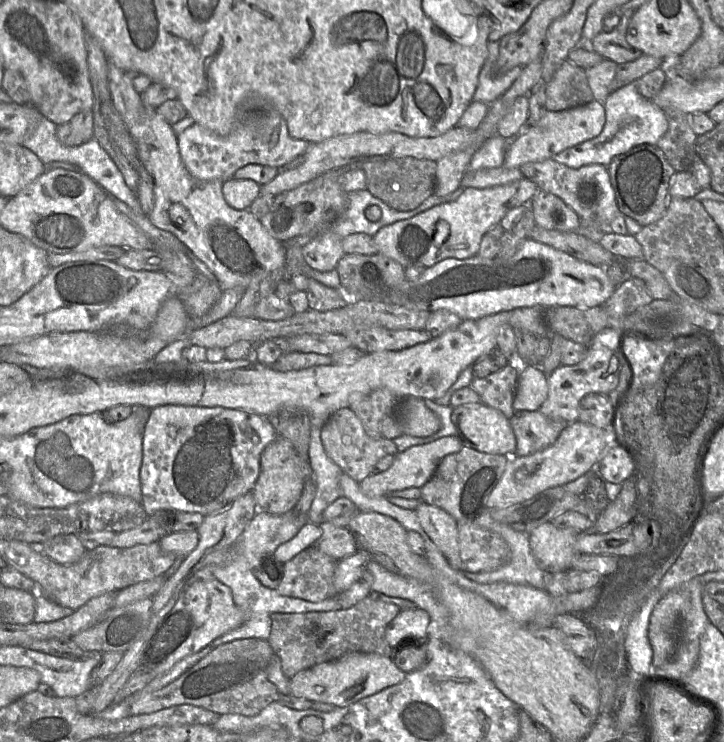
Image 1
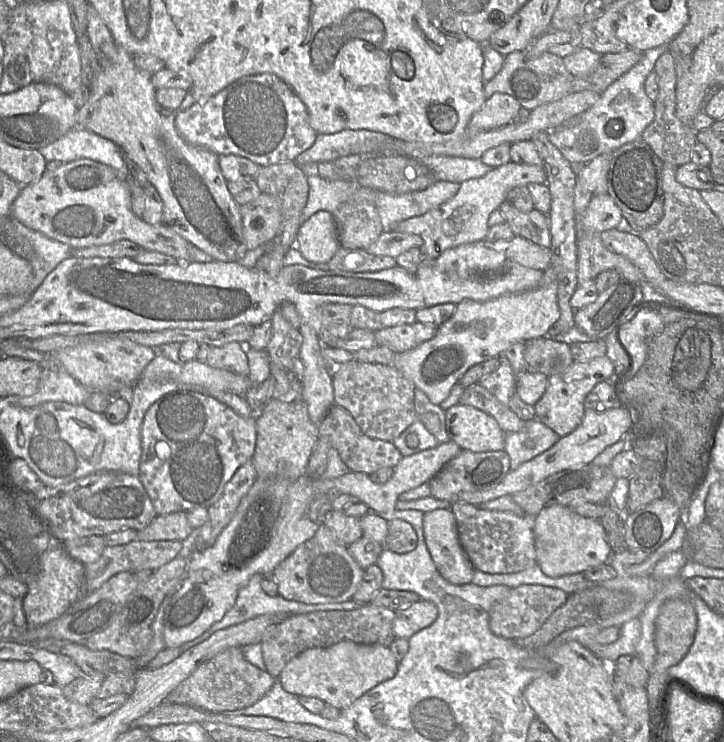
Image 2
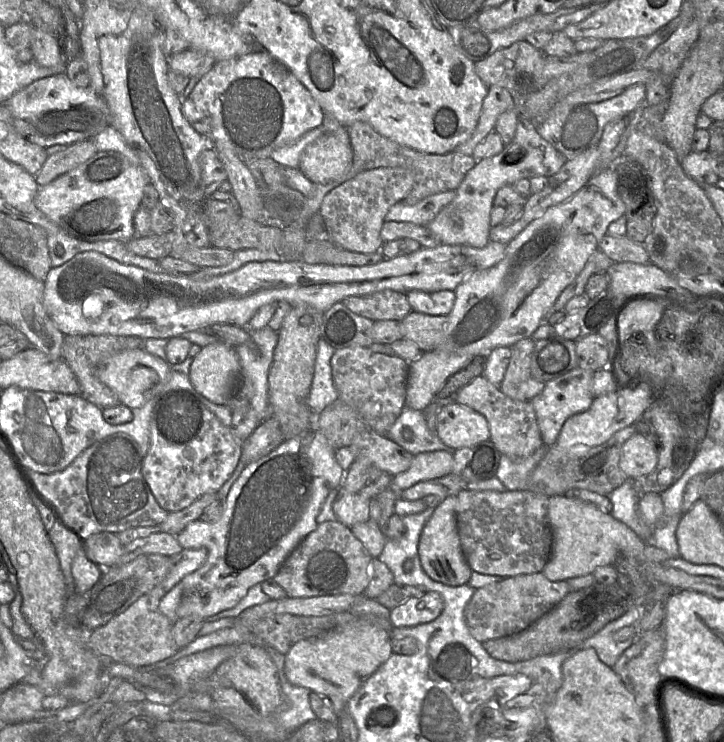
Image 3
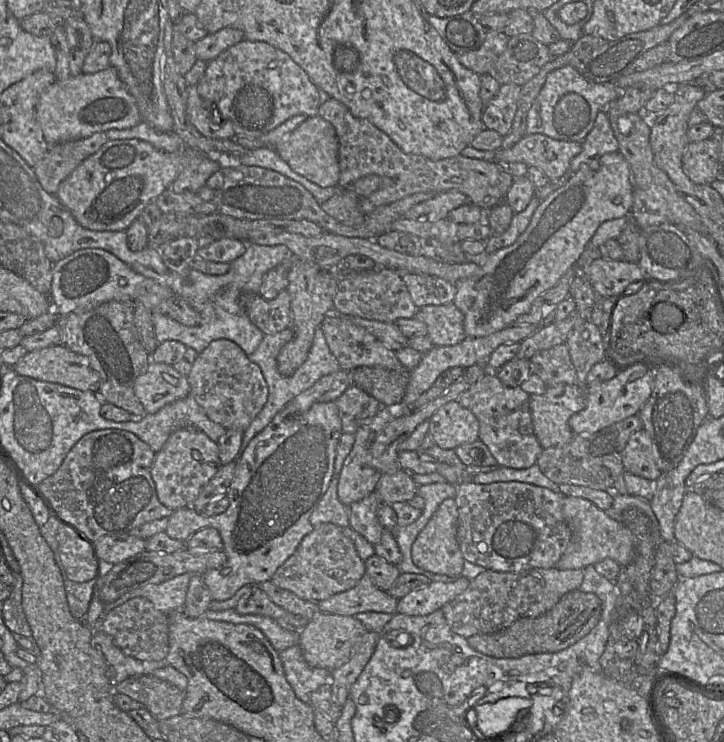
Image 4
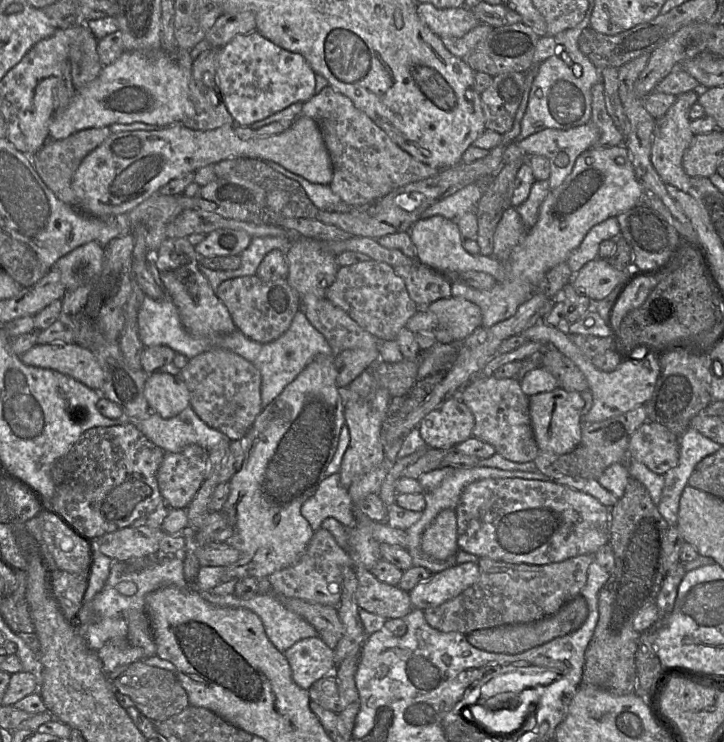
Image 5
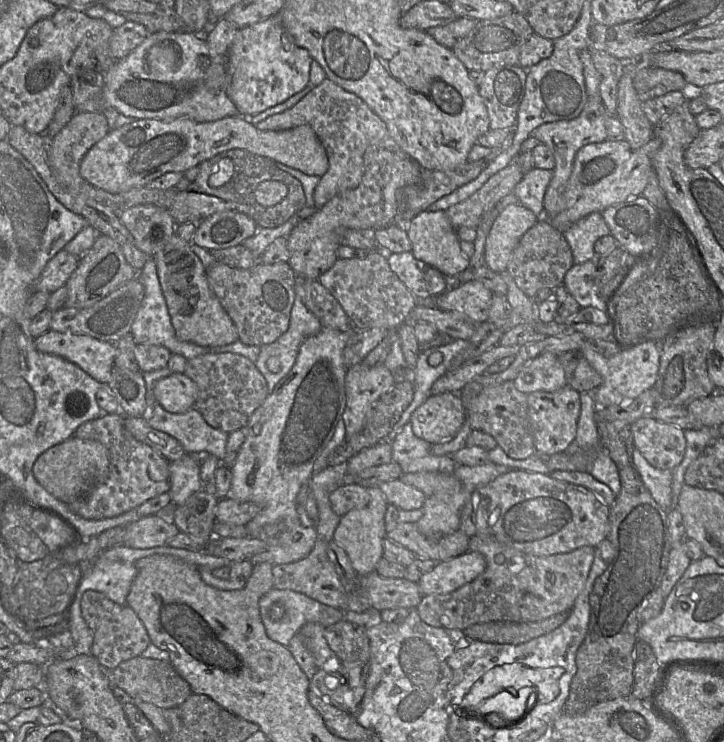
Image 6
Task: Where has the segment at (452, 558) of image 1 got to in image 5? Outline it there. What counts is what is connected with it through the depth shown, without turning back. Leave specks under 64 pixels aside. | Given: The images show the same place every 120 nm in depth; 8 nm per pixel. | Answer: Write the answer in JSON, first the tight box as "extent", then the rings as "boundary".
{"extent":[421,509,458,560],"boundary":[[[444,509],[438,513],[422,535],[421,549],[436,560],[448,559],[458,552],[455,509]]]}

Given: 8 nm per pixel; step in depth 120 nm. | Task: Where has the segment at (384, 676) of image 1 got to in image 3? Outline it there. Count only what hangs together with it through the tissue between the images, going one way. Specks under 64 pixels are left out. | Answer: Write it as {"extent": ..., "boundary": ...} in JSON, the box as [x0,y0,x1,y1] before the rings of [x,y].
{"extent":[285,619,393,715],"boundary":[[[363,619],[340,625],[318,637],[295,643],[285,656],[288,681],[326,697],[338,715],[362,683],[393,653],[389,631]]]}

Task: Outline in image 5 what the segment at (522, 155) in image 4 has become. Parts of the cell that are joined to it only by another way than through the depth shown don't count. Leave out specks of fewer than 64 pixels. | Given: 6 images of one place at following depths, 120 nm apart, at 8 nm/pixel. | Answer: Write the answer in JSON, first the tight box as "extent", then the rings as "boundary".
{"extent":[518,123,599,190],"boundary":[[[588,123],[567,129],[544,129],[518,142],[522,152],[530,157],[544,156],[550,163],[550,190],[559,187],[571,173],[576,159],[592,148],[599,139],[597,127]]]}

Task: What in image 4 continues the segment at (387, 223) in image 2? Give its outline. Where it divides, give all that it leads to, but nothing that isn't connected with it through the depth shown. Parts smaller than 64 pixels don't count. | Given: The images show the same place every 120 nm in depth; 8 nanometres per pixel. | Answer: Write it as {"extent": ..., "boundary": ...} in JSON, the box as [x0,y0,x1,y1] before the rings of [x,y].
{"extent":[402,190,469,222],"boundary":[[[449,190],[435,195],[432,199],[413,206],[402,218],[429,222],[447,219],[451,210],[468,202],[469,200],[465,194],[456,190]]]}

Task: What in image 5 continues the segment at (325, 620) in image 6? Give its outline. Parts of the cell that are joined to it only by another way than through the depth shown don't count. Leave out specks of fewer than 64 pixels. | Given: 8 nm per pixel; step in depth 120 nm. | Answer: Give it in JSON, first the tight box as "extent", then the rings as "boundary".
{"extent":[199,591,319,653],"boundary":[[[212,591],[199,592],[204,600],[216,606],[243,607],[256,613],[263,623],[268,639],[280,652],[284,653],[299,640],[319,636],[313,625],[287,609],[274,593],[241,599],[235,593],[217,595]]]}

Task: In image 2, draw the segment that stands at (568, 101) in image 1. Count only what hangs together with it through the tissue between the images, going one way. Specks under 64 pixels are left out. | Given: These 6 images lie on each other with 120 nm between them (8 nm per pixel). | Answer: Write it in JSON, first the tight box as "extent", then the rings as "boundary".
{"extent":[484,51,573,109],"boundary":[[[516,51],[504,56],[501,70],[488,82],[484,83],[487,97],[495,92],[506,93],[514,97],[521,108],[532,109],[552,101],[556,101],[572,91],[573,75],[567,70],[563,58],[549,52],[537,58],[529,58],[526,51]]]}

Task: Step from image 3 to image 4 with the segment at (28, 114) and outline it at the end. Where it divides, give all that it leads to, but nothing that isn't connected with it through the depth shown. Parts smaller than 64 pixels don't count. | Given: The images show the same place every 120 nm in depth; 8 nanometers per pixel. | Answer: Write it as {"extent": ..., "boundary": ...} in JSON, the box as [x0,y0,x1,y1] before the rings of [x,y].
{"extent":[36,66,142,144],"boundary":[[[112,66],[65,80],[55,79],[40,94],[36,118],[50,144],[86,138],[97,132],[133,127],[142,121],[136,101]]]}

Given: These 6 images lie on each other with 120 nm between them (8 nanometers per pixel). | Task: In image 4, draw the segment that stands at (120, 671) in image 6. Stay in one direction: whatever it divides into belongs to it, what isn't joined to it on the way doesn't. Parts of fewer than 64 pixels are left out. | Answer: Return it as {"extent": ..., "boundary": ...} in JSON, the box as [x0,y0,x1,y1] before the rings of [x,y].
{"extent":[114,674,185,722],"boundary":[[[150,674],[129,677],[114,692],[141,703],[158,722],[179,716],[185,698],[175,685]]]}

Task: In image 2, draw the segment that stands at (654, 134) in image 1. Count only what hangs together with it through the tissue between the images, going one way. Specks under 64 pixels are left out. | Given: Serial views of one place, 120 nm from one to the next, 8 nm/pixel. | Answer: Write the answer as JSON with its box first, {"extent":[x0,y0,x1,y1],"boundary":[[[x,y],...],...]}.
{"extent":[549,45,668,163],"boundary":[[[661,45],[642,52],[640,61],[627,73],[612,83],[602,94],[599,101],[590,109],[572,117],[549,132],[550,142],[563,154],[570,163],[587,163],[601,154],[613,153],[624,144],[641,139],[644,130],[654,120],[654,102],[645,92],[645,81],[659,58],[668,50],[668,45]]]}

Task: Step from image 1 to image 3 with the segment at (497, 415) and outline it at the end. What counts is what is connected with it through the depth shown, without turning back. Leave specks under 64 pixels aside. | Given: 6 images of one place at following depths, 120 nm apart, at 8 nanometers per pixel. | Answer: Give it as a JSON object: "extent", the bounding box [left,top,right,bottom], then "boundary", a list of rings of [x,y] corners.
{"extent":[436,402,490,450],"boundary":[[[457,402],[440,406],[436,432],[439,439],[452,450],[473,447],[490,439],[485,417]]]}

